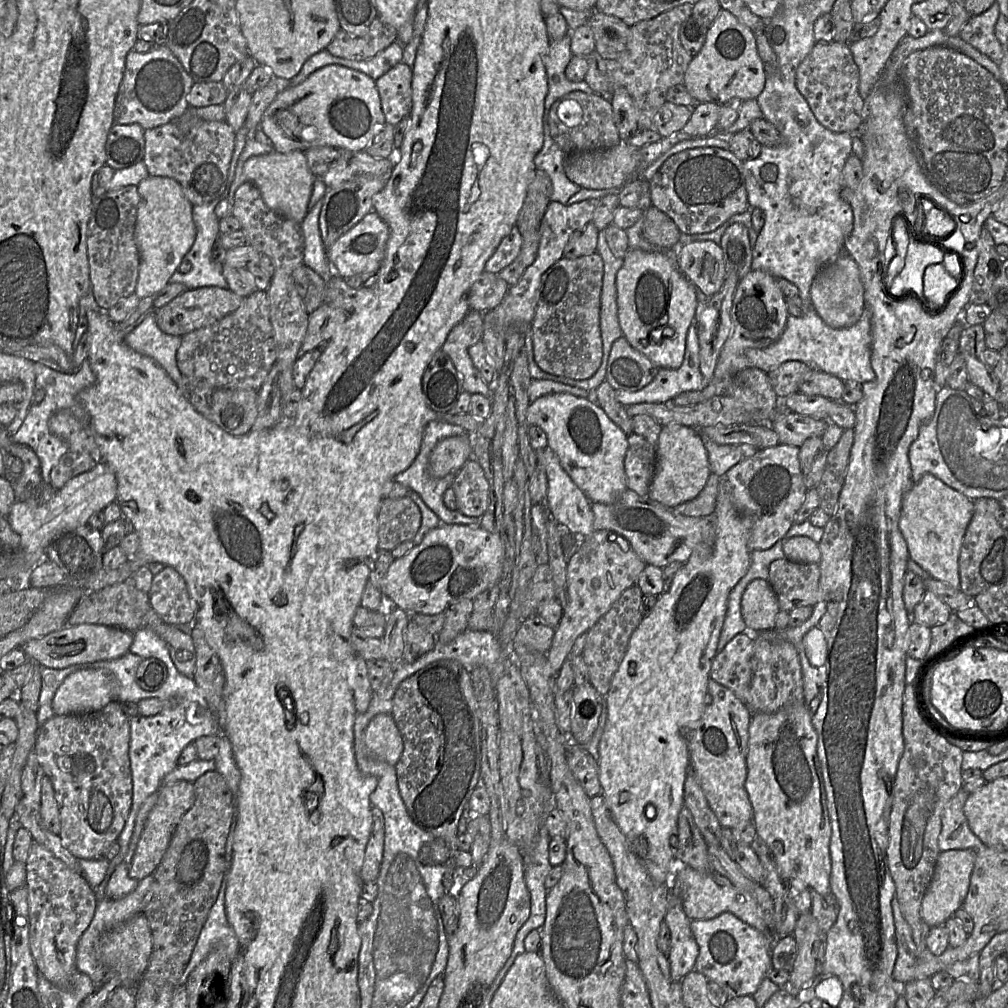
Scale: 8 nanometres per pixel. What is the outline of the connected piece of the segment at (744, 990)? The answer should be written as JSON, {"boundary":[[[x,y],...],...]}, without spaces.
{"boundary":[[[730,912],[709,920],[692,920],[691,930],[699,946],[694,970],[719,984],[729,998],[753,995],[772,968],[772,947],[777,939],[758,931]]]}

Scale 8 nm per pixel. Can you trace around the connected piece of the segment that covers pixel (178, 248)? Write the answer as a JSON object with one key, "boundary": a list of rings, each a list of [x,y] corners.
{"boundary":[[[148,175],[137,185],[137,204],[134,239],[139,252],[138,277],[134,294],[139,298],[163,289],[178,269],[196,236],[193,205],[185,197],[181,185],[174,179]]]}

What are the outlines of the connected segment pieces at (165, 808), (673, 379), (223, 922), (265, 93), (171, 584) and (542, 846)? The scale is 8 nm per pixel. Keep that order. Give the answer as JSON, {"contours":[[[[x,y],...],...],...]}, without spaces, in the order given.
{"contours":[[[[181,780],[161,786],[158,790],[156,804],[149,813],[130,864],[129,876],[131,878],[139,881],[154,872],[168,848],[178,823],[182,816],[191,808],[194,800],[193,782]]],[[[694,317],[694,322],[688,329],[686,350],[682,365],[678,369],[660,369],[652,382],[639,391],[628,392],[615,390],[616,400],[623,406],[638,403],[661,404],[671,402],[671,400],[684,392],[704,390],[709,385],[710,381],[706,380],[700,372],[699,350],[698,334]]],[[[224,874],[216,901],[208,913],[177,987],[183,987],[186,984],[191,972],[207,957],[215,944],[222,943],[226,949],[227,956],[232,961],[239,954],[239,943],[233,927],[227,919],[225,910],[227,878],[228,874],[227,876]]],[[[273,77],[267,85],[252,94],[251,104],[244,123],[248,135],[255,135],[265,110],[277,94],[287,88],[288,83],[289,80]]],[[[171,566],[153,576],[149,601],[165,622],[174,626],[193,624],[195,605],[183,577]]],[[[543,818],[535,848],[530,855],[525,855],[523,858],[525,883],[530,895],[530,914],[515,936],[511,955],[495,977],[493,984],[488,988],[487,993],[496,992],[515,959],[525,952],[524,939],[527,934],[534,929],[541,929],[544,925],[548,891],[544,883],[552,869],[548,854],[550,840]]]]}

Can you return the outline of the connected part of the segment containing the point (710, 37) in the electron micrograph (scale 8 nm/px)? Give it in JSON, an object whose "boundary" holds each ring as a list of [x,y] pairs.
{"boundary":[[[722,9],[709,26],[700,52],[684,75],[683,85],[696,103],[723,104],[732,98],[757,99],[766,83],[764,64],[758,55],[755,33],[727,10]]]}

